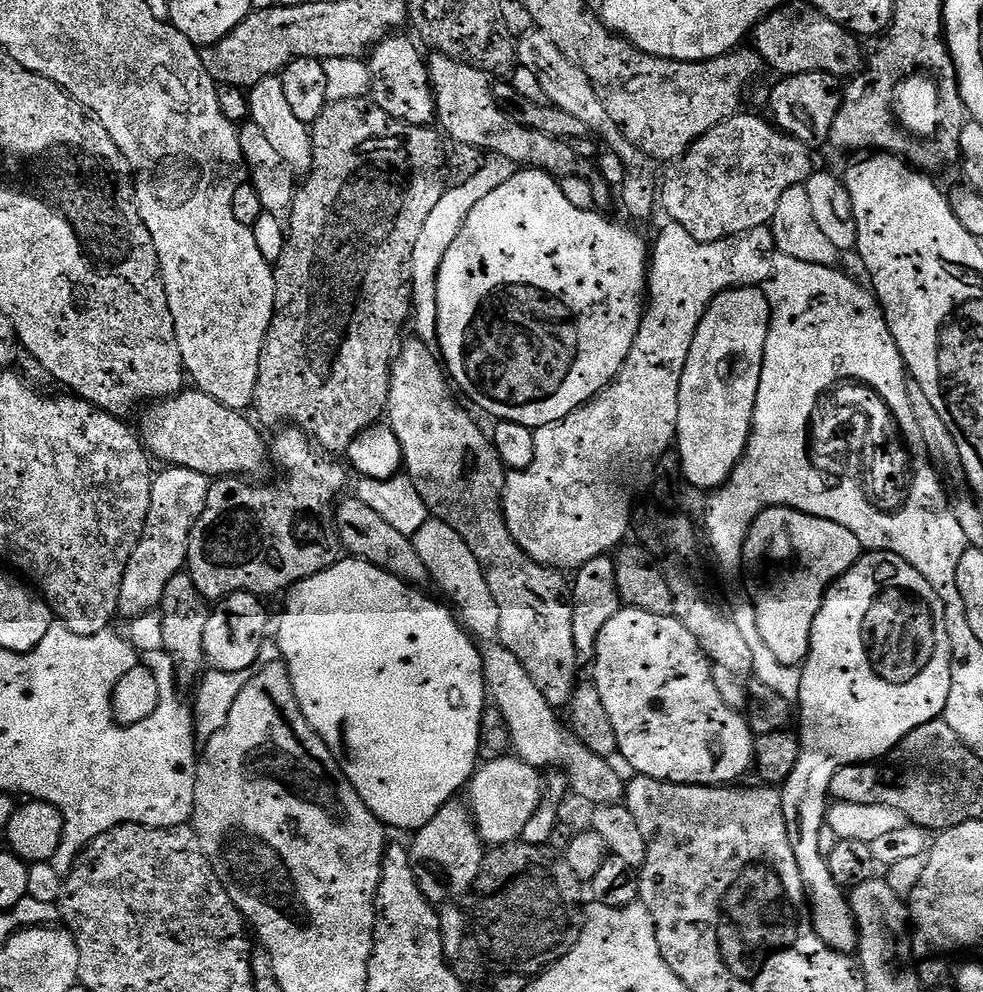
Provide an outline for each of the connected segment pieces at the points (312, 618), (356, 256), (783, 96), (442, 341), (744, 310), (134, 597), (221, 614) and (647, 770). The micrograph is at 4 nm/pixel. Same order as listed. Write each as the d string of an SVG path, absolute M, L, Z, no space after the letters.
M341 558L326 570L292 585L287 593L288 605L284 608L284 617L280 620L280 634L278 634L282 660L290 670L298 706L302 706L302 714L306 714L306 722L310 722L310 726L314 726L322 742L330 746L346 778L350 778L354 790L358 790L362 802L366 802L368 809L389 829L419 830L422 826L426 826L426 822L430 822L430 818L434 818L434 814L438 814L442 806L446 806L454 799L457 795L456 791L460 787L461 791L471 781L478 767L480 723L486 707L484 663L480 657L477 641L469 635L451 607L443 608L438 601L431 600L420 592L423 591L419 587L407 584L405 580L398 579L394 574L370 562Z
M368 98L331 101L322 110L322 114L318 114L318 118L310 126L310 131L312 133L312 166L303 177L304 184L302 180L296 189L296 196L292 199L290 215L286 220L286 239L282 258L278 258L274 266L276 274L274 314L260 359L254 409L256 408L257 414L260 415L261 425L276 424L275 426L300 428L308 435L308 439L319 445L325 453L344 454L347 453L350 442L354 442L354 438L358 438L362 430L377 423L388 411L392 361L398 351L400 331L406 328L412 309L410 265L414 254L414 242L418 242L422 225L425 224L430 210L438 206L438 198L442 198L446 187L445 145L440 144L442 136L435 127L402 122L386 114L386 110L382 110Z
M799 72L785 76L779 82L781 84L774 85L768 96L772 124L802 144L823 145L830 134L830 126L834 126L834 114L840 109L841 81L828 72Z
M525 168L517 170L510 179L502 182L502 186L498 186L498 190L494 190L494 194L486 194L486 198L470 210L470 218L466 218L458 238L454 238L450 250L446 250L446 258L442 258L442 266L438 270L438 352L451 383L457 389L460 387L482 411L496 416L497 421L518 422L533 430L556 424L608 387L626 362L626 354L630 354L630 346L634 346L634 338L638 338L638 326L644 317L650 244L634 229L615 224L604 215L600 210L578 210L578 206L572 205L566 194L562 194L557 177L536 168Z
M753 286L727 288L719 292L708 304L702 322L698 322L694 343L690 345L690 358L686 358L682 386L678 386L678 426L674 441L675 451L680 453L683 479L687 483L689 480L696 488L721 488L744 456L748 436L752 432L754 402L758 398L758 382L762 378L762 362L771 321L772 307L768 305L767 295Z
M168 466L163 470L165 472L161 476L159 473L153 479L150 514L146 518L142 538L134 554L130 554L130 562L122 578L119 611L121 617L135 618L159 609L162 593L166 590L166 582L170 582L174 574L185 571L190 534L194 530L194 522L206 506L210 487L209 477L185 468Z
M245 590L236 592L233 596L225 596L209 611L204 654L213 669L244 670L259 658L262 644L269 635L268 612L260 605L259 598L250 593L251 591Z
M627 606L621 607L620 612L614 614L614 618L610 618L610 622L606 622L602 634L598 634L595 668L594 682L598 686L598 694L602 694L602 702L606 705L606 714L610 714L614 734L618 734L618 752L622 754L622 758L626 758L626 762L630 762L630 766L634 766L637 776L654 778L671 784L723 784L732 786L743 781L740 779L747 772L750 772L756 759L756 736L748 722L748 717L741 709L731 708L726 706L726 702L722 702L722 698L718 695L718 686L714 686L712 664L706 658L698 638L694 638L694 634L690 634L690 630L686 630L686 626L682 626L682 622L675 616L650 614L646 610Z

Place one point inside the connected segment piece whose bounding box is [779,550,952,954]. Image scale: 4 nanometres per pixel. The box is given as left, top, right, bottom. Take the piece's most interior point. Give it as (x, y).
(879, 664)

